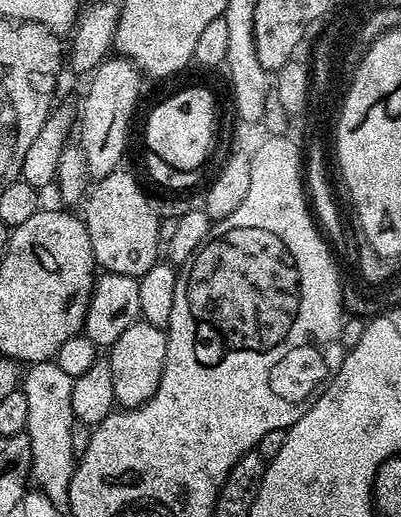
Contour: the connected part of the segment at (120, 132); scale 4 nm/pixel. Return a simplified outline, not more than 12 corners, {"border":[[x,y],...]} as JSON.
{"border":[[107,58],[89,77],[76,128],[91,177],[119,167],[142,92]]}

